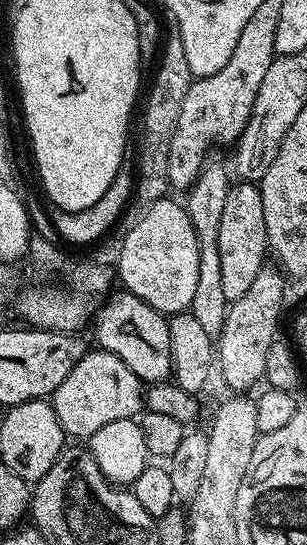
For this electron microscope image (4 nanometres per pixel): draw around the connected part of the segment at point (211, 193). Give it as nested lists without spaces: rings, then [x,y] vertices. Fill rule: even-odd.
[[[206,161],[197,173],[197,179],[189,187],[183,198],[183,205],[191,224],[197,233],[199,244],[199,281],[195,284],[195,297],[192,298],[188,313],[199,320],[200,327],[210,336],[221,333],[225,323],[225,313],[229,311],[227,296],[223,296],[223,284],[219,272],[219,250],[217,248],[217,229],[223,214],[223,203],[231,185],[231,174],[221,162]],[[226,170],[226,171],[225,171]],[[230,178],[230,179],[229,179]],[[186,197],[186,198],[185,198]]]

